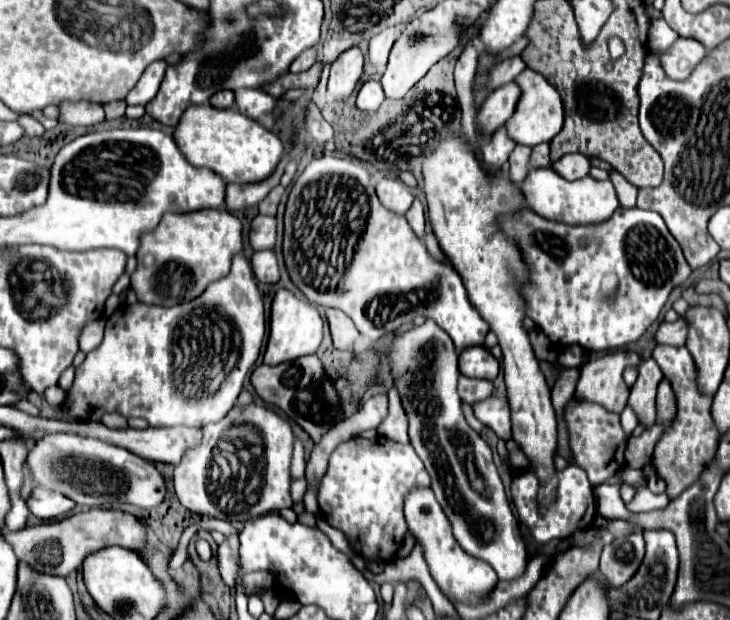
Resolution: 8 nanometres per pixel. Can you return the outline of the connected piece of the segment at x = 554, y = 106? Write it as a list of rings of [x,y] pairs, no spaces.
[[[526,68],[518,76],[518,82],[522,82],[522,98],[518,100],[516,112],[506,122],[510,138],[514,138],[516,144],[526,144],[526,146],[550,142],[564,126],[564,104],[562,104],[558,90],[554,86],[550,86],[542,78],[542,74],[534,74],[530,68]]]

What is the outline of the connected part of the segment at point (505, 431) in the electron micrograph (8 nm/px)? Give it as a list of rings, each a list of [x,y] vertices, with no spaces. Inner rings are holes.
[[[490,396],[474,404],[474,414],[485,426],[494,430],[505,442],[511,439],[510,404],[506,396]]]

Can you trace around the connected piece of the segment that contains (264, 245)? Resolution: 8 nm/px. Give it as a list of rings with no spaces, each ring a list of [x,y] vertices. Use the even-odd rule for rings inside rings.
[[[258,216],[252,220],[250,244],[254,250],[268,250],[276,244],[276,218],[274,216]]]

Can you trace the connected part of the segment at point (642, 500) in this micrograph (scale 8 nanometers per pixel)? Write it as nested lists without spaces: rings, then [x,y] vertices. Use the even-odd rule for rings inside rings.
[[[642,486],[642,490],[636,494],[636,498],[632,502],[626,504],[626,508],[630,512],[646,512],[646,510],[658,510],[658,508],[666,508],[670,502],[670,496],[664,494],[654,494],[650,492],[646,486]]]

